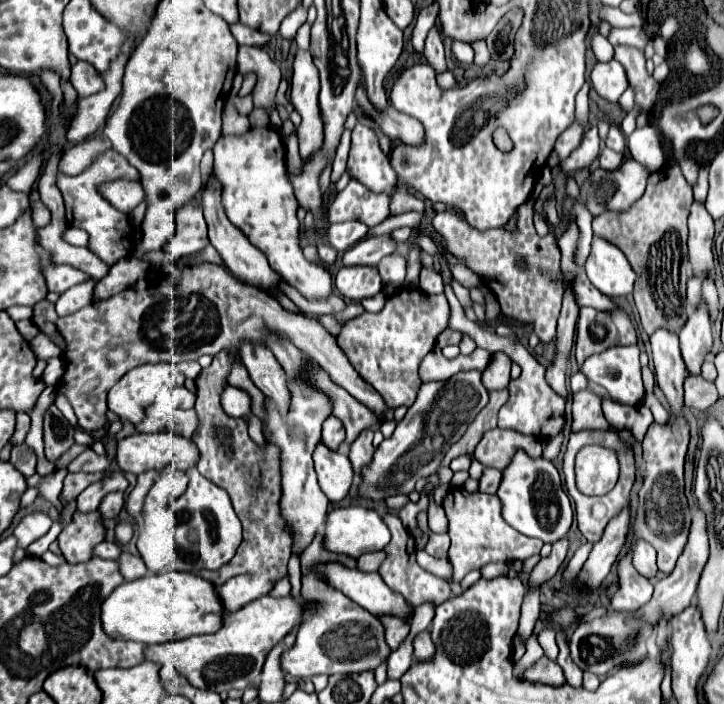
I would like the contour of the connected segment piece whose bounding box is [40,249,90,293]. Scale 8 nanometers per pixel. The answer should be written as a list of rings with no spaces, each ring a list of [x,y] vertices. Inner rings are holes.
[[[40,249],[40,255],[42,255],[42,275],[46,279],[48,291],[64,293],[70,287],[90,279],[86,273],[82,273],[82,271],[70,267],[70,265],[54,265],[54,263],[50,263],[50,255],[44,249]]]

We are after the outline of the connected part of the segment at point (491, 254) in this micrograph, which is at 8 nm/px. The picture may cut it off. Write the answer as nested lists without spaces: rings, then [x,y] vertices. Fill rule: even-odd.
[[[532,201],[518,209],[516,229],[508,231],[488,229],[478,231],[454,211],[436,213],[432,219],[434,231],[444,239],[450,255],[456,255],[468,269],[482,277],[482,281],[498,297],[502,315],[522,325],[534,325],[540,341],[550,345],[556,337],[556,321],[562,305],[562,281],[560,281],[560,249],[552,233],[540,237],[532,225]]]

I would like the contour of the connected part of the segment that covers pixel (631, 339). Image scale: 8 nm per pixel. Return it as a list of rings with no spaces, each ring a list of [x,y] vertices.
[[[592,307],[580,309],[580,319],[576,327],[576,363],[582,367],[588,355],[596,355],[614,345],[636,343],[636,331],[624,311],[614,311],[612,315],[600,315]]]

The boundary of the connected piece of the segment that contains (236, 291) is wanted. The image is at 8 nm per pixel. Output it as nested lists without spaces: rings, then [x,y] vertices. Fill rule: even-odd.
[[[170,263],[168,277],[166,265],[150,267],[146,277],[132,287],[106,301],[94,301],[68,317],[58,317],[54,303],[46,299],[32,309],[32,323],[62,349],[66,371],[58,381],[56,391],[70,401],[78,425],[86,431],[104,427],[108,411],[106,395],[132,367],[162,361],[172,365],[178,365],[180,361],[196,361],[200,355],[216,355],[222,349],[236,349],[238,339],[262,343],[270,333],[290,339],[300,351],[312,355],[312,359],[328,371],[330,379],[366,405],[380,423],[394,419],[392,409],[386,407],[380,393],[360,379],[344,351],[338,347],[336,337],[332,337],[318,321],[286,311],[276,299],[256,287],[238,283],[216,263],[200,263],[196,267]]]

